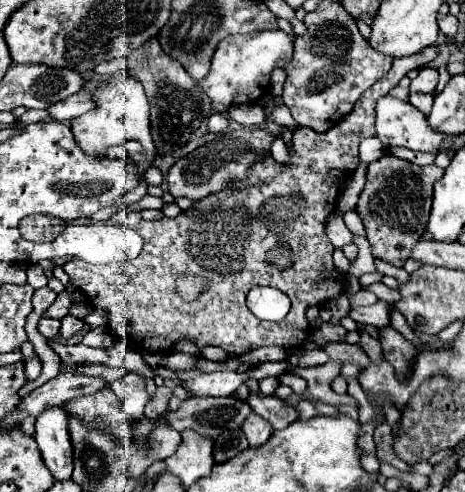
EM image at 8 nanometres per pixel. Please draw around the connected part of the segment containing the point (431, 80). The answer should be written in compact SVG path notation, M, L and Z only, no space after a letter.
M421 68L419 76L409 84L409 94L431 94L437 86L437 76L437 70Z

